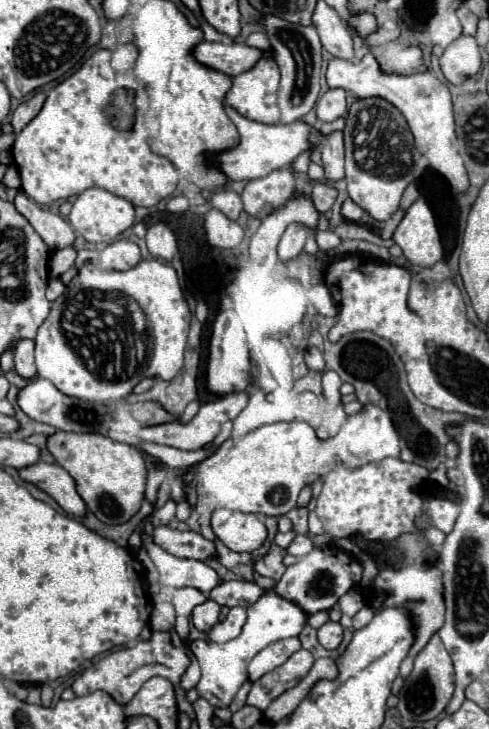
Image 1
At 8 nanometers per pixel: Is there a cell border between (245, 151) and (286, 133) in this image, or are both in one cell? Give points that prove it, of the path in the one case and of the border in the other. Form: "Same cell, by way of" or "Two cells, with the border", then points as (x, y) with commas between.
Same cell, by way of (258, 147)

